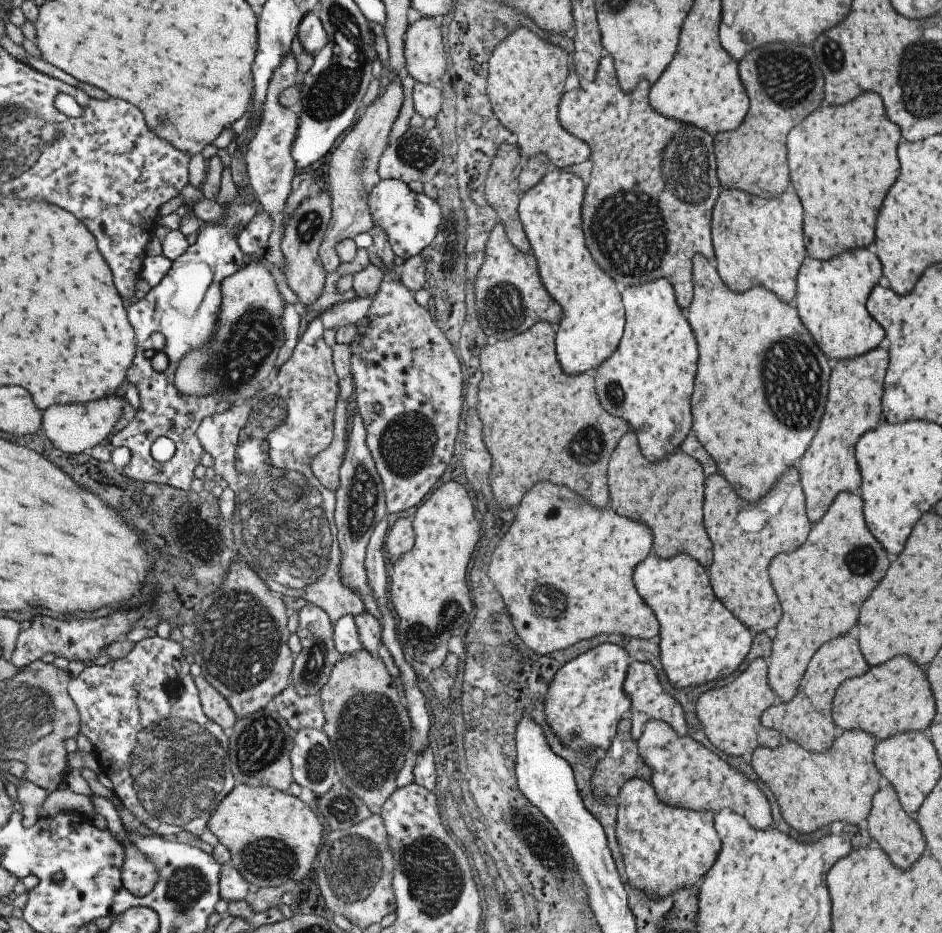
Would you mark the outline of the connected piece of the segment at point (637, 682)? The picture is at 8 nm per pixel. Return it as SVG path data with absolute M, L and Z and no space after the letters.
M629 662L622 689L630 702L628 719L630 720L630 735L634 741L641 736L642 728L646 721L650 720L663 721L672 728L672 731L677 736L685 736L687 728L681 705L661 688L654 668L651 668L649 663Z

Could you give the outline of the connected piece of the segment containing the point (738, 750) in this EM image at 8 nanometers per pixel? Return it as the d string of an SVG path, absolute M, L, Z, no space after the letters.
M757 658L727 686L705 691L699 695L694 709L700 724L699 730L705 738L719 752L725 752L729 756L741 756L747 752L753 752L757 747L777 748L779 746L781 736L777 732L769 732L760 723L762 712L773 702L775 702L775 696L767 682L765 662Z

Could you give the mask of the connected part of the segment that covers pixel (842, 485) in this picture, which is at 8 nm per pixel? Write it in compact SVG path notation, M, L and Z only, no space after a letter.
M879 346L858 357L833 362L829 376L829 396L825 404L825 414L817 428L815 438L799 460L799 482L805 494L805 508L809 522L817 522L829 508L837 492L853 493L859 488L858 464L853 458L855 443L873 429L881 418L880 398L887 368L887 352Z

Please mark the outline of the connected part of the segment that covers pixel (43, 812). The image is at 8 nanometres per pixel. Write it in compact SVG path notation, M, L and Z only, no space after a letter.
M62 785L45 797L37 816L54 816L63 812L77 813L90 820L94 814L90 796L76 795Z

